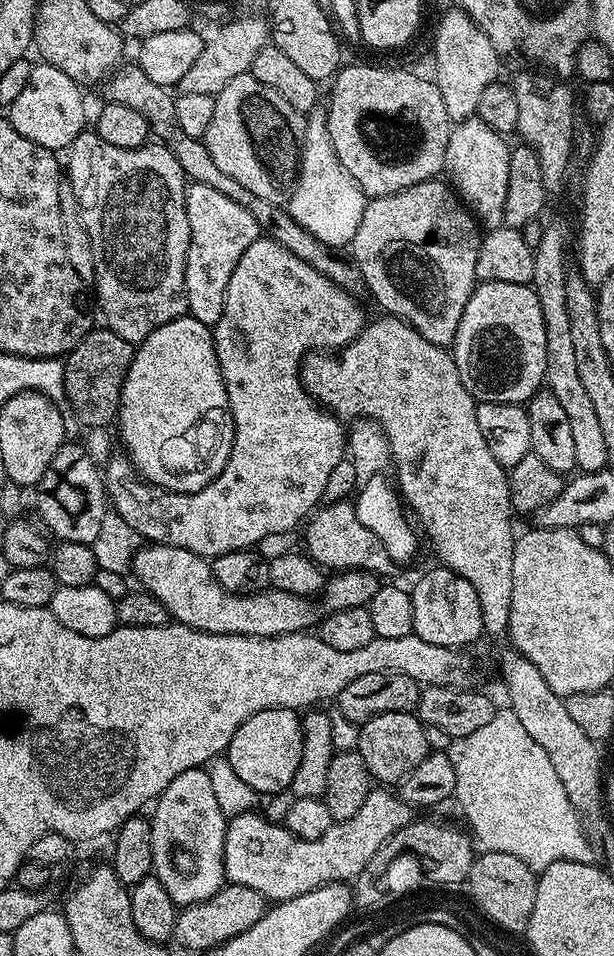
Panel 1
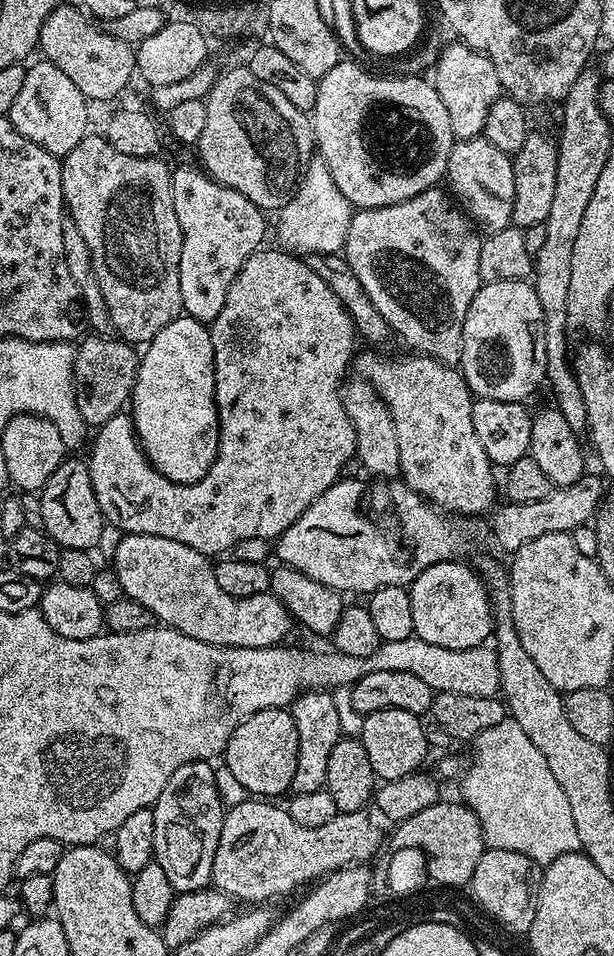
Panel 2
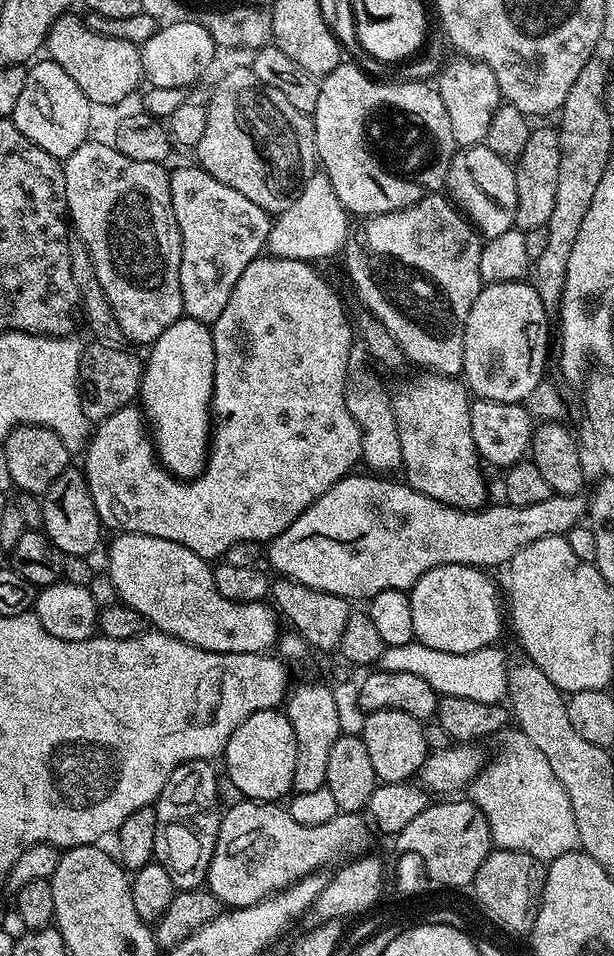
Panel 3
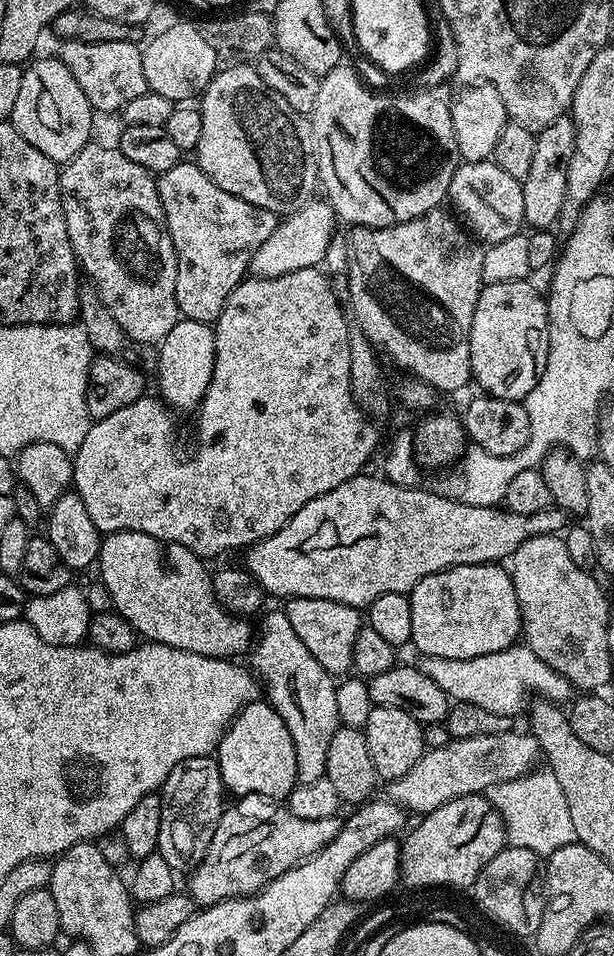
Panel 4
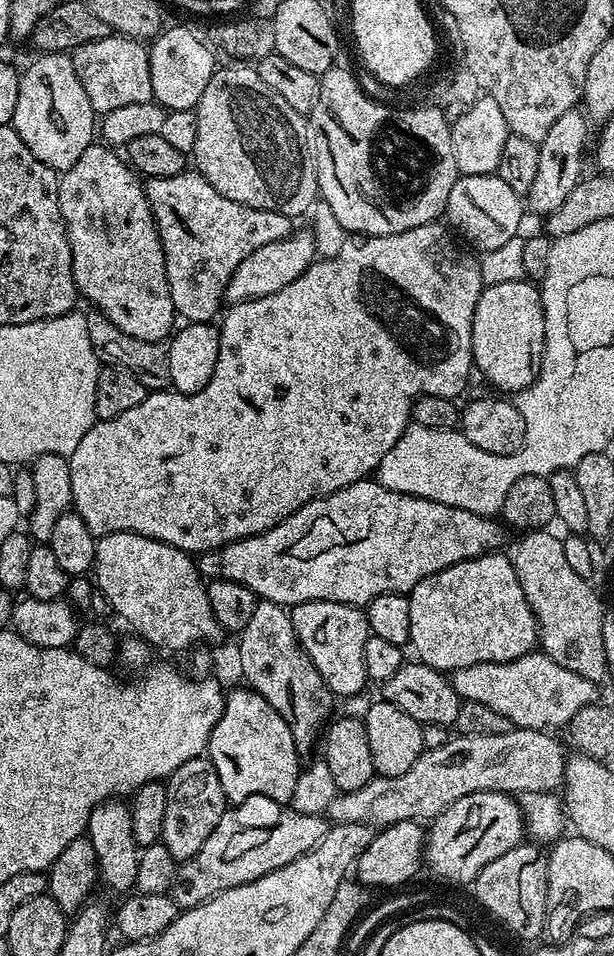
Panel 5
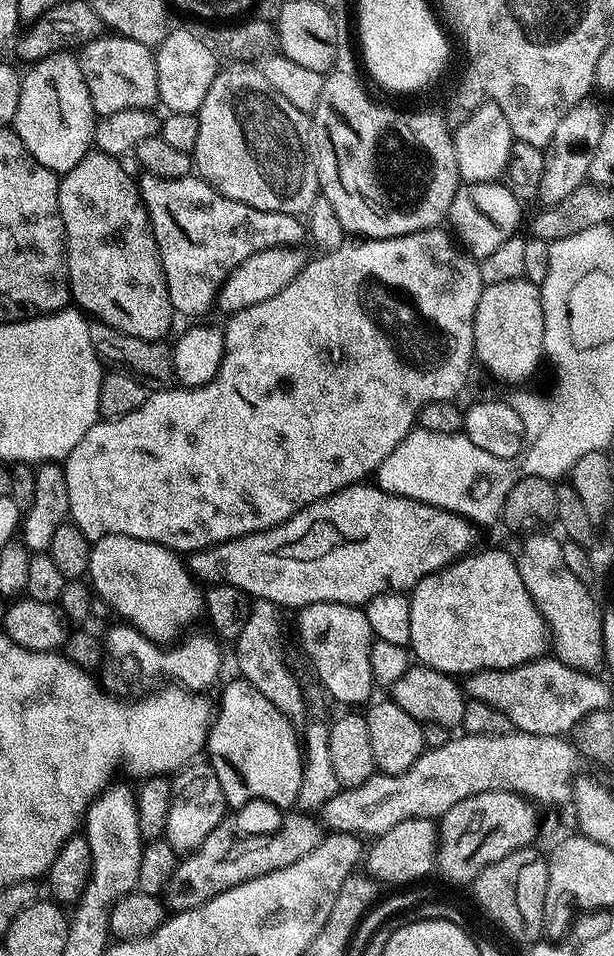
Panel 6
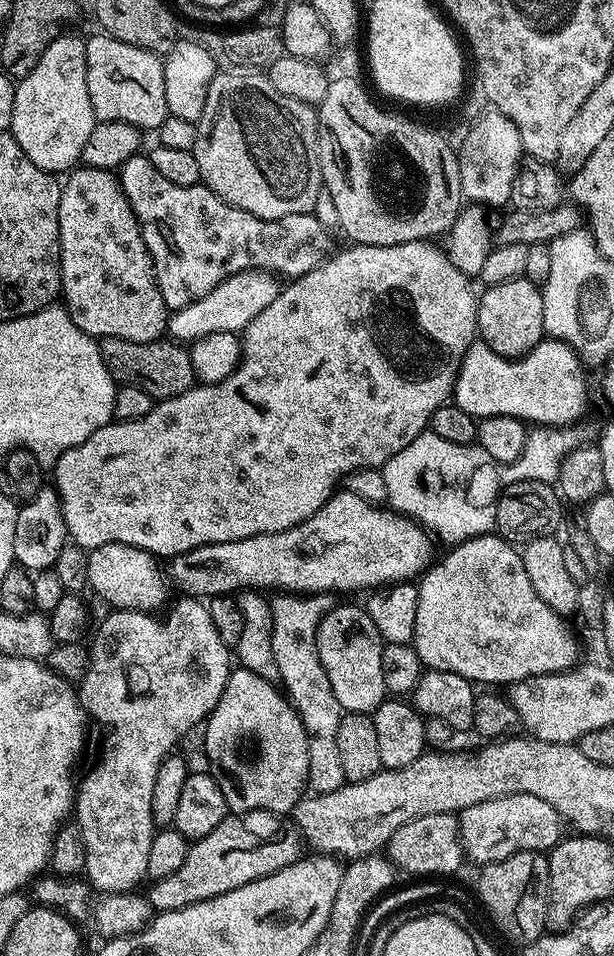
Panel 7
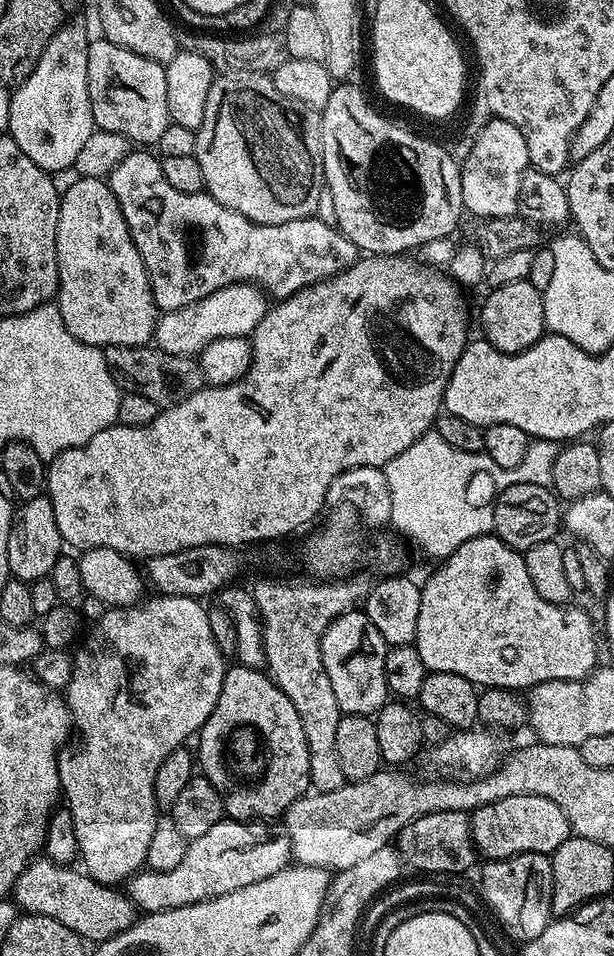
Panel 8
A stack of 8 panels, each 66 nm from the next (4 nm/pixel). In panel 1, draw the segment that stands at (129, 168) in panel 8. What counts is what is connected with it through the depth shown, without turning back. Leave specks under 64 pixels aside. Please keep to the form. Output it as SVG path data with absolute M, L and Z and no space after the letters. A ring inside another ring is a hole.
M189 183L184 197L186 218L190 222L190 246L186 250L184 275L187 315L193 316L198 322L214 326L218 318L222 318L222 310L226 306L226 286L230 286L230 274L234 274L238 258L250 250L255 240L261 239L262 230L250 210L226 198L226 194L218 194L214 186Z

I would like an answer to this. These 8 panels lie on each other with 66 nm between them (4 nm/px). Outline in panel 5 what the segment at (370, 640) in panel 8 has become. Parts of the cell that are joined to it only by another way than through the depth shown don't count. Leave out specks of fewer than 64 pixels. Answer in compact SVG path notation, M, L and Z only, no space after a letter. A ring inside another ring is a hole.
M311 600L293 604L292 625L300 647L318 670L329 693L336 696L356 696L369 683L366 674L366 642L369 638L368 614L363 607L342 602Z

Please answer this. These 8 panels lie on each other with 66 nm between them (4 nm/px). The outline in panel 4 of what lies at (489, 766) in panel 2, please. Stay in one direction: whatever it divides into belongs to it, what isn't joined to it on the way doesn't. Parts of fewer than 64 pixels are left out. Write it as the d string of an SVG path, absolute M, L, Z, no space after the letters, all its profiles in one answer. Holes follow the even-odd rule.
M540 768L517 779L495 784L486 790L486 795L503 818L505 839L511 847L530 850L536 856L547 858L562 846L577 841L566 796L551 769Z

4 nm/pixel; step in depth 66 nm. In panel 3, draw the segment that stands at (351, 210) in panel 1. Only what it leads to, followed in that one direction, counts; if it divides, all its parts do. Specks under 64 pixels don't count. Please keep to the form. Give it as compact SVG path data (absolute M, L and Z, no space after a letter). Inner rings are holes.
M323 174L314 175L310 182L306 182L302 194L298 194L294 206L273 219L266 245L267 255L305 262L324 260L335 252L337 255L349 239L348 220L349 213L344 211L342 202L338 202L338 194L334 194L334 186L330 186L328 177Z

